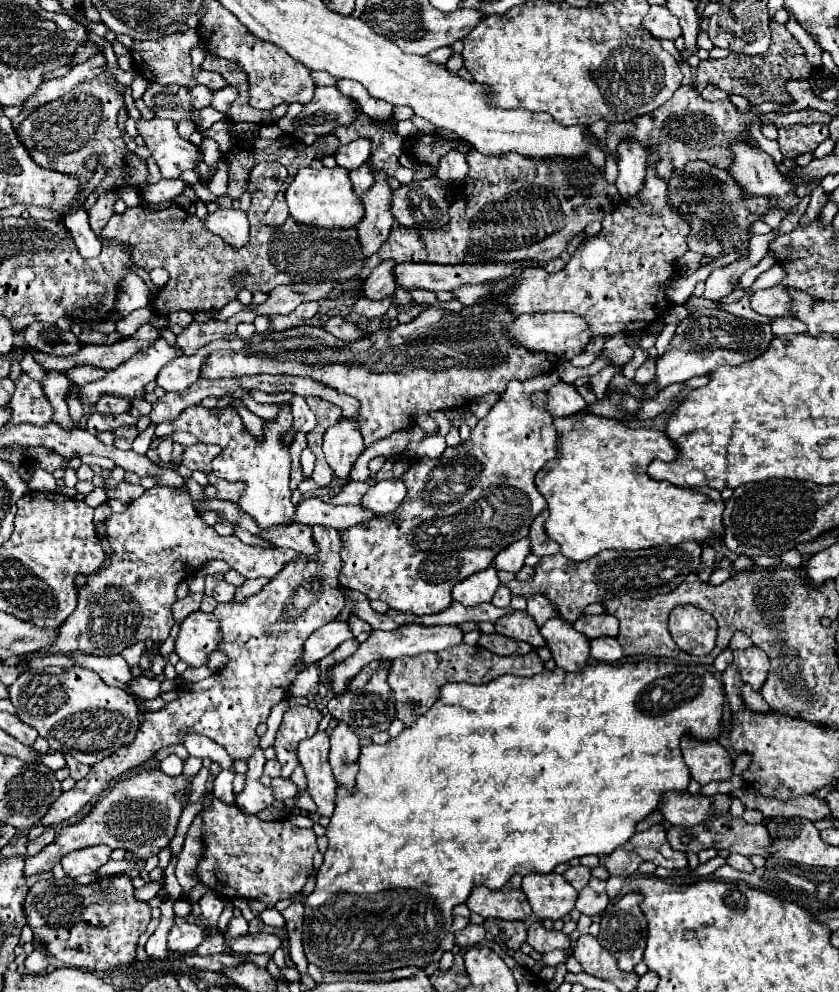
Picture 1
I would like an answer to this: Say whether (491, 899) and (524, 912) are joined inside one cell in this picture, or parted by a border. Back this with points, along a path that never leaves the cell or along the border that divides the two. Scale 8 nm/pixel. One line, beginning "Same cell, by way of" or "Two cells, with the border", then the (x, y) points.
Same cell, by way of (508, 910)

